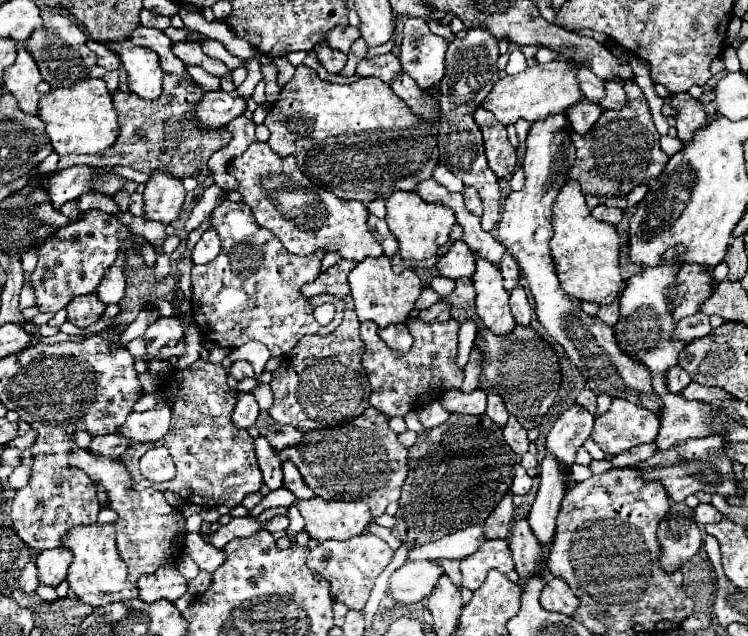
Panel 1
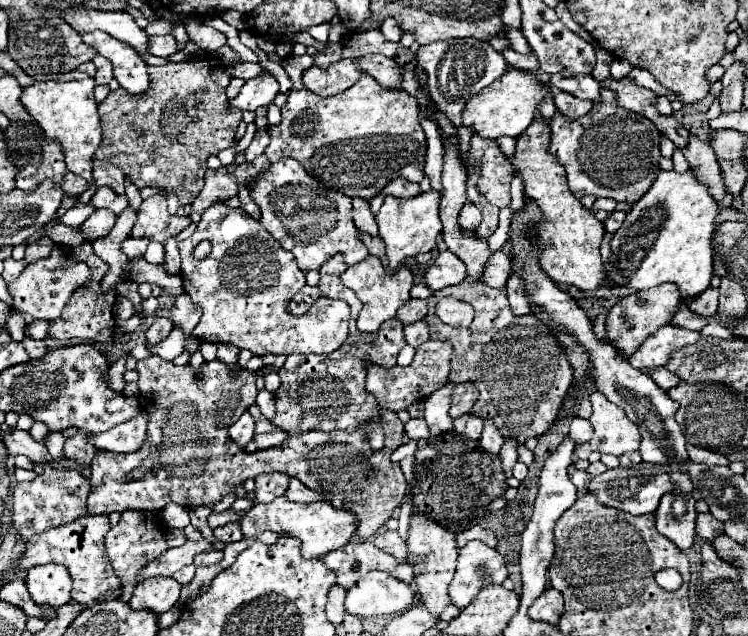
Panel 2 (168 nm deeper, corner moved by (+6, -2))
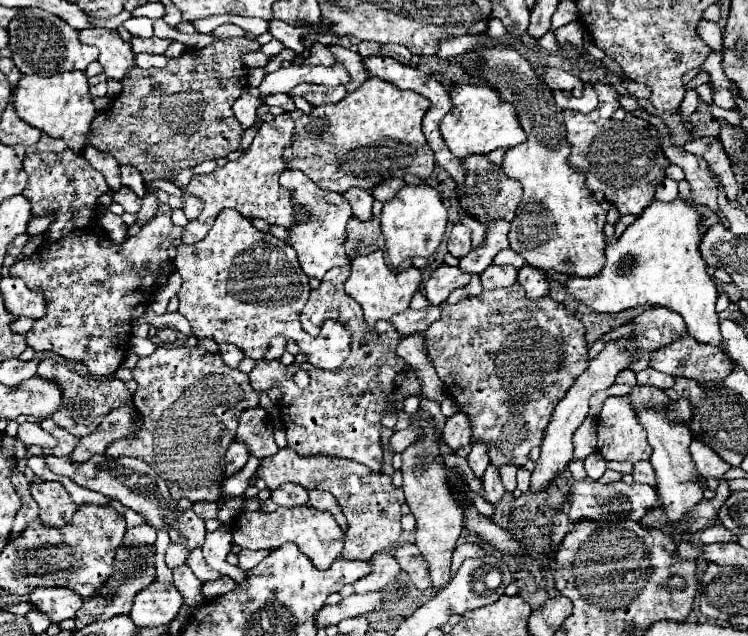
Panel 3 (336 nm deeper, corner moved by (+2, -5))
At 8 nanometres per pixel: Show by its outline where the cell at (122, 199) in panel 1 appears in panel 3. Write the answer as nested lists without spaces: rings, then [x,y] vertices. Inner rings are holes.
[[[86,145],[84,157],[86,157],[86,161],[88,161],[94,169],[98,169],[98,171],[104,175],[104,179],[106,179],[106,183],[108,183],[108,187],[110,187],[112,191],[116,191],[116,189],[122,187],[122,183],[120,183],[120,165],[118,165],[108,153],[102,153],[102,151],[98,151],[96,147]]]

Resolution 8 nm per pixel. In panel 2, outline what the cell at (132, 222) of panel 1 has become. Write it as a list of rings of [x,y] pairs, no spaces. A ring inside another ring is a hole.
[[[96,210],[86,222],[84,222],[84,238],[88,242],[94,242],[96,238],[108,234],[116,222],[116,216],[110,210]]]

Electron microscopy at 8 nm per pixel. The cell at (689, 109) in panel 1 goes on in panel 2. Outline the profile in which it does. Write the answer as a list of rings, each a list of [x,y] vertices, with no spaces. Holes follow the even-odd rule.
[[[690,136],[688,146],[684,148],[684,156],[690,162],[690,168],[694,170],[696,178],[700,178],[700,182],[704,182],[704,186],[708,186],[708,192],[712,194],[712,198],[722,202],[726,196],[726,188],[724,188],[724,180],[720,176],[720,166],[714,158],[710,144],[700,140],[698,136]]]

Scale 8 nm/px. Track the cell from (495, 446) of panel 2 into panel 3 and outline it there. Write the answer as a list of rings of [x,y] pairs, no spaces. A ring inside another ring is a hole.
[[[488,463],[486,471],[484,471],[484,489],[486,489],[486,501],[490,501],[492,505],[496,505],[500,501],[500,497],[504,495],[504,485],[498,473],[498,467],[494,463]]]

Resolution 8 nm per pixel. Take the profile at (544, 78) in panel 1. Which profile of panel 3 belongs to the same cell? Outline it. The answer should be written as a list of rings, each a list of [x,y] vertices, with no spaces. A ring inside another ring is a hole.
[[[464,85],[450,89],[452,97],[452,111],[442,119],[440,131],[448,145],[448,149],[456,157],[468,157],[472,153],[490,153],[498,147],[510,149],[520,145],[526,139],[524,129],[520,127],[518,111],[512,103],[500,99],[498,91],[492,87],[478,87],[478,85]]]

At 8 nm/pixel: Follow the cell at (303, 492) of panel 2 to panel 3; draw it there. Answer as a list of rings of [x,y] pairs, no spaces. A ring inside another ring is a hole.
[[[308,491],[308,505],[320,511],[330,511],[334,515],[334,519],[338,521],[338,525],[342,529],[346,529],[346,517],[340,511],[340,505],[336,503],[336,497],[332,497],[332,493],[324,493],[324,491]]]

